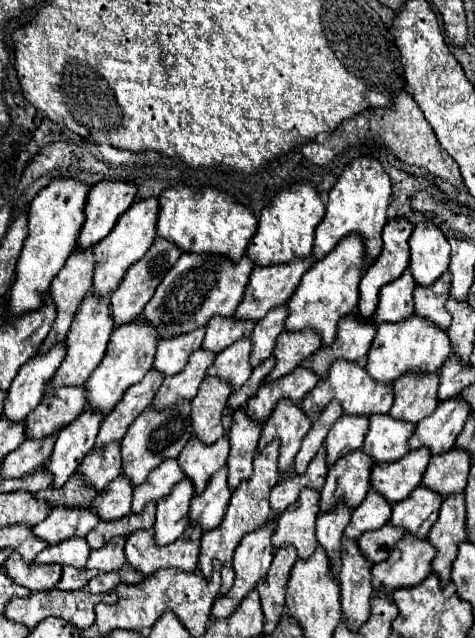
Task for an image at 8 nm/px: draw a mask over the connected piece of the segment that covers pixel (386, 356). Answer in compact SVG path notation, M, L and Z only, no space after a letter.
M412 316L402 324L378 324L378 332L372 340L372 348L366 358L366 372L372 376L374 382L392 384L404 374L434 374L442 368L444 360L452 354L448 344L448 336L436 324Z

